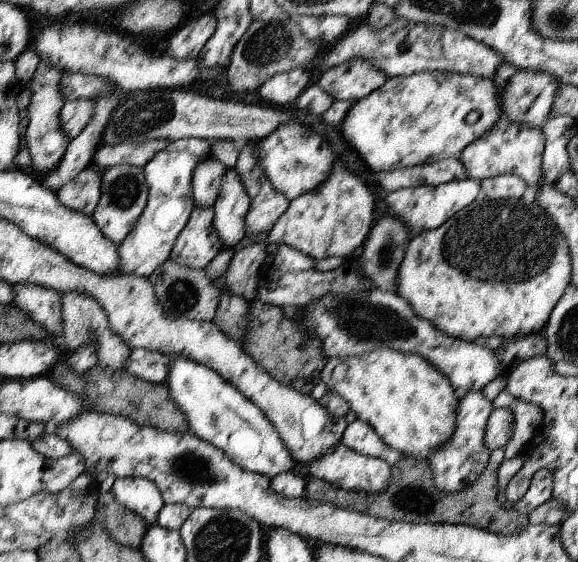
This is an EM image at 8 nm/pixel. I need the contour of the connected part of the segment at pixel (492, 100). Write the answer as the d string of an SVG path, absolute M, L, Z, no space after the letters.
M437 71L389 78L381 88L352 102L340 131L345 142L376 173L459 157L465 146L487 134L501 118L497 83L471 74Z

